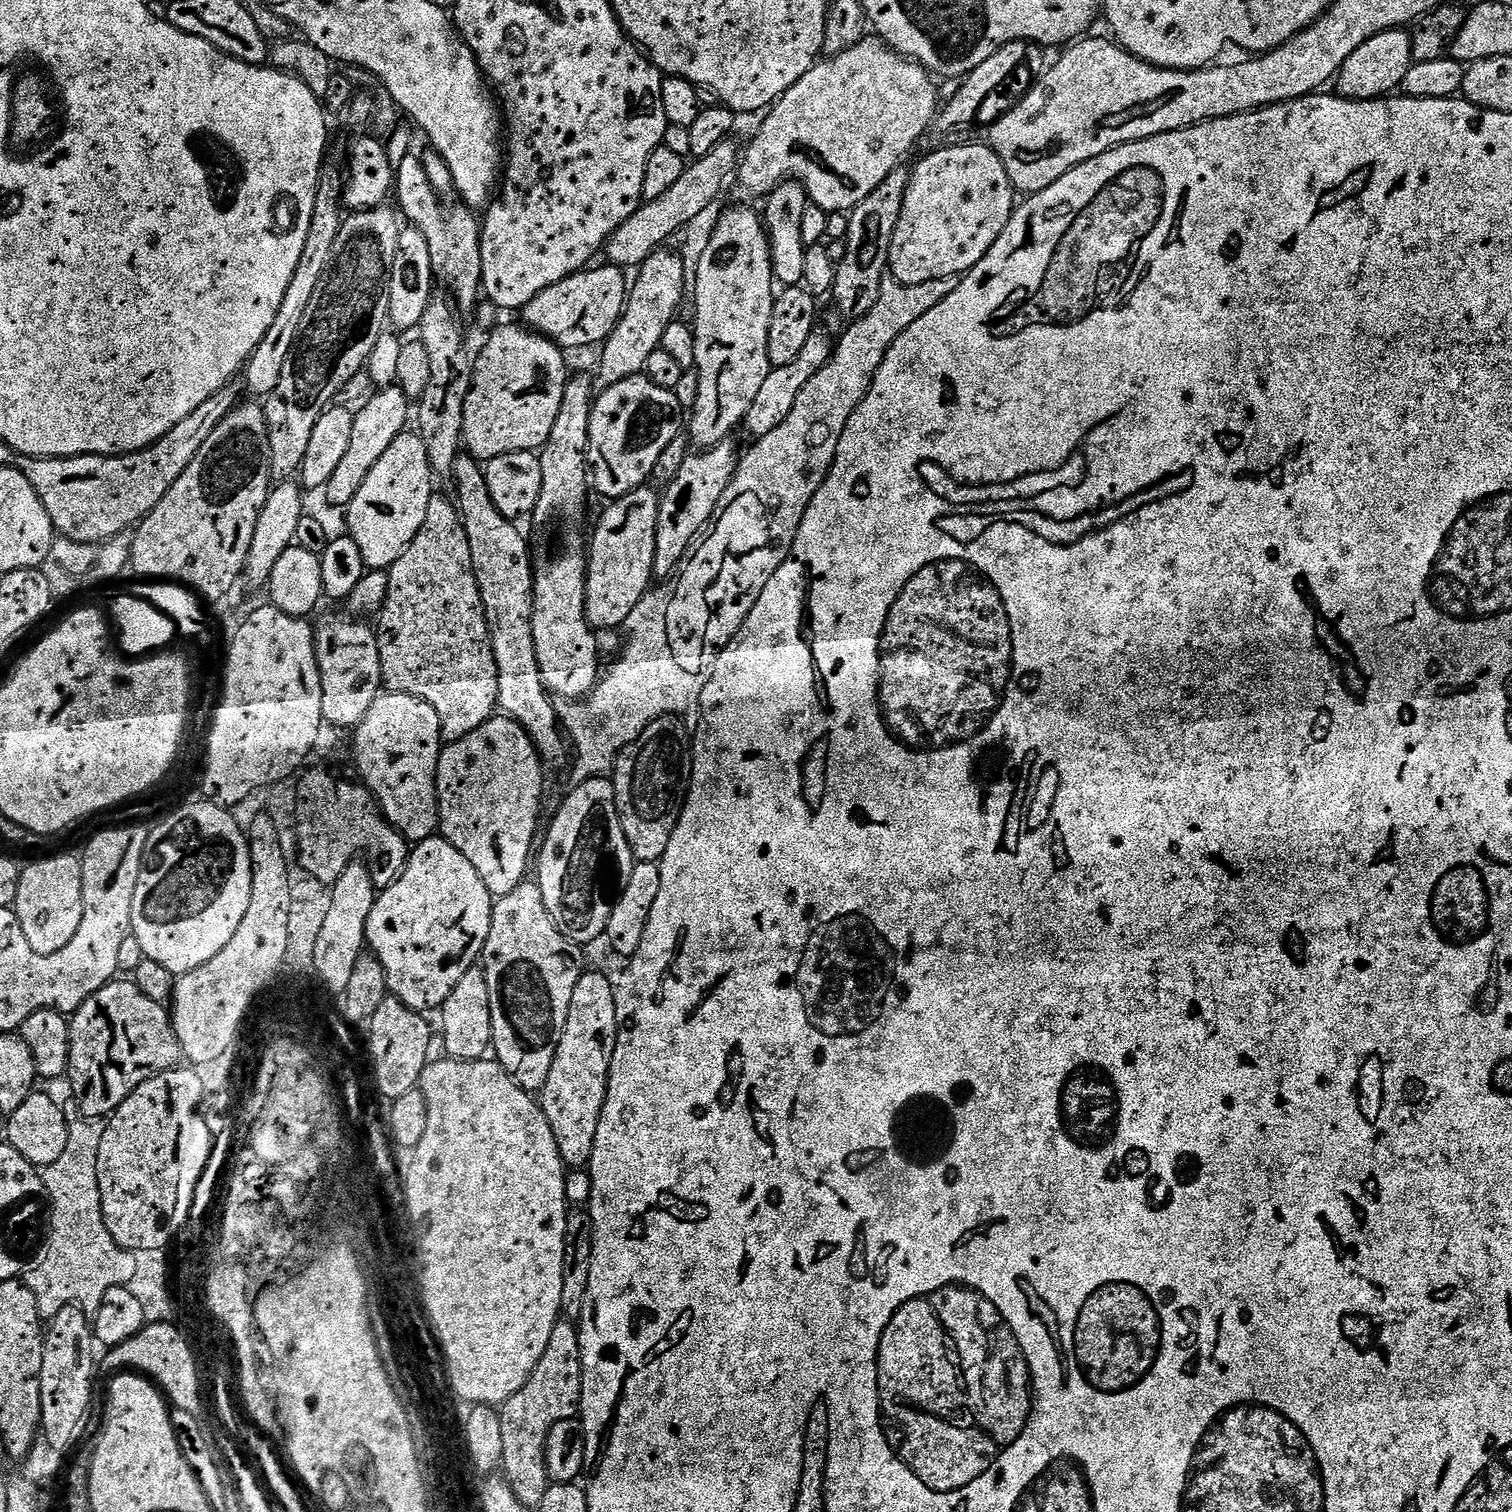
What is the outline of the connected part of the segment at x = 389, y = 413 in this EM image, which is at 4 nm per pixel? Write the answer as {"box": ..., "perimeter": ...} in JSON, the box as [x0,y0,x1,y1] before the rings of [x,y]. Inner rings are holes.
{"box":[326,386,410,506],"perimeter":[[[399,386],[382,388],[373,391],[373,396],[361,406],[360,412],[354,415],[354,431],[350,434],[350,447],[346,450],[346,455],[342,458],[341,464],[330,474],[330,482],[326,486],[326,493],[334,503],[346,506],[362,490],[362,482],[366,482],[366,477],[370,470],[374,470],[378,458],[390,450],[390,442],[398,438],[401,432],[409,427],[408,405],[410,399]]]}

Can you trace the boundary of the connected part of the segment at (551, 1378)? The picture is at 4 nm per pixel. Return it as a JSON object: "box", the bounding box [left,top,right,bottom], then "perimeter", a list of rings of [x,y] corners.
{"box":[498,1318,581,1510],"perimeter":[[[561,1318],[554,1326],[554,1334],[550,1334],[550,1342],[546,1342],[546,1354],[542,1354],[542,1358],[530,1374],[526,1386],[522,1386],[522,1390],[518,1390],[518,1394],[511,1396],[507,1402],[499,1405],[498,1408],[502,1422],[502,1474],[514,1490],[514,1494],[518,1494],[518,1502],[522,1502],[529,1510],[539,1509],[542,1498],[546,1498],[546,1490],[550,1486],[548,1467],[546,1466],[546,1442],[550,1430],[554,1430],[554,1426],[558,1422],[577,1419],[580,1411],[581,1394],[580,1329],[571,1319]]]}

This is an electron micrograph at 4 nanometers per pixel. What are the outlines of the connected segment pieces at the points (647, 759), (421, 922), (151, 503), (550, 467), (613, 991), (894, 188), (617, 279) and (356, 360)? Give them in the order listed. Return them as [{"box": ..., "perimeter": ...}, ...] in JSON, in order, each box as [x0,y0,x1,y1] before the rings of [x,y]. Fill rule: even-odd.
[{"box":[614,716,693,864],"perimeter":[[[663,716],[655,720],[639,740],[629,744],[616,761],[614,772],[620,775],[614,780],[616,805],[633,861],[655,864],[666,854],[670,834],[674,834],[674,826],[678,826],[692,781],[693,743],[693,733],[683,719]]]},{"box":[366,834,492,1014],"perimeter":[[[437,834],[419,841],[411,849],[408,865],[401,876],[377,895],[374,910],[366,922],[366,944],[388,975],[388,990],[407,1008],[424,1014],[427,1008],[439,1009],[450,998],[454,986],[462,982],[462,974],[477,967],[490,938],[492,892],[482,882],[478,870],[443,836]]]},{"box":[22,379,245,543],"perimeter":[[[243,379],[231,380],[218,394],[206,398],[190,418],[182,418],[170,434],[141,452],[123,456],[25,456],[22,470],[42,498],[52,519],[53,529],[74,543],[102,543],[135,529],[166,498],[170,486],[186,474],[186,466],[194,462],[194,454],[202,450],[202,442],[210,438],[214,426],[233,412],[245,395]]]},{"box":[534,375,601,702],"perimeter":[[[573,375],[566,386],[566,394],[562,398],[562,410],[554,420],[554,430],[550,430],[550,438],[539,453],[542,466],[542,494],[538,498],[535,510],[537,517],[544,520],[561,520],[564,529],[560,532],[560,541],[549,556],[535,561],[536,597],[534,598],[534,646],[538,654],[538,670],[544,679],[544,686],[549,693],[557,697],[565,696],[568,702],[576,702],[595,689],[601,679],[600,644],[596,641],[597,633],[588,623],[588,563],[590,552],[586,547],[586,532],[580,527],[584,524],[584,511],[588,508],[588,488],[590,492],[590,465],[588,447],[590,446],[590,414],[594,403],[594,380],[590,375]]]},{"box":[542,970,620,1170],"perimeter":[[[585,970],[574,986],[574,998],[570,998],[570,1014],[562,1042],[558,1042],[558,1054],[550,1070],[550,1078],[542,1089],[542,1107],[556,1135],[558,1150],[565,1165],[572,1170],[587,1169],[592,1160],[592,1148],[596,1144],[598,1122],[608,1093],[610,1066],[616,1049],[616,1035],[620,1029],[616,1001],[617,989],[612,980],[600,972]]]},{"box":[830,167,910,318],"perimeter":[[[907,167],[896,168],[866,198],[852,209],[848,224],[848,253],[839,257],[836,269],[836,284],[830,293],[831,299],[836,299],[836,308],[847,318],[859,318],[864,316],[878,302],[880,288],[884,285],[886,273],[890,265],[888,259],[892,253],[894,242],[894,230],[898,226],[898,218],[904,209],[904,199],[908,190],[910,172]]]},{"box":[522,266,630,350],"perimeter":[[[592,266],[583,272],[576,272],[572,276],[567,276],[562,282],[542,290],[542,294],[538,294],[538,298],[534,298],[522,309],[523,323],[539,332],[541,336],[547,336],[548,339],[553,340],[555,344],[559,344],[565,350],[588,348],[591,344],[596,344],[595,346],[603,345],[608,335],[618,326],[624,308],[628,305],[630,280],[624,277],[627,276],[625,269],[615,266],[596,267]]]},{"box":[266,208,402,478],"perimeter":[[[368,208],[365,212],[356,212],[353,216],[349,215],[340,227],[334,242],[332,265],[324,275],[318,294],[314,294],[314,302],[310,302],[310,310],[306,310],[306,318],[302,318],[300,336],[291,358],[286,362],[286,370],[282,370],[282,382],[276,388],[275,398],[269,399],[266,404],[273,477],[292,478],[299,473],[310,446],[310,434],[314,434],[314,426],[318,426],[318,418],[322,418],[327,408],[333,407],[335,400],[332,399],[359,372],[365,371],[374,346],[389,327],[388,285],[392,283],[394,258],[398,255],[398,238],[402,231],[401,213],[392,208]]]}]

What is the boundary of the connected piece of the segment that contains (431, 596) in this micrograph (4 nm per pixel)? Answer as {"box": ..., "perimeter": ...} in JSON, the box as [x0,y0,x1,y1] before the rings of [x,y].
{"box":[378,494,500,742],"perimeter":[[[440,494],[433,495],[426,522],[410,546],[394,562],[388,575],[388,597],[379,613],[378,635],[384,670],[383,687],[390,692],[410,694],[434,706],[440,719],[440,734],[451,742],[474,734],[478,726],[497,715],[500,703],[500,670],[492,649],[492,630],[484,598],[470,554],[470,538],[464,529],[459,507]]]}

